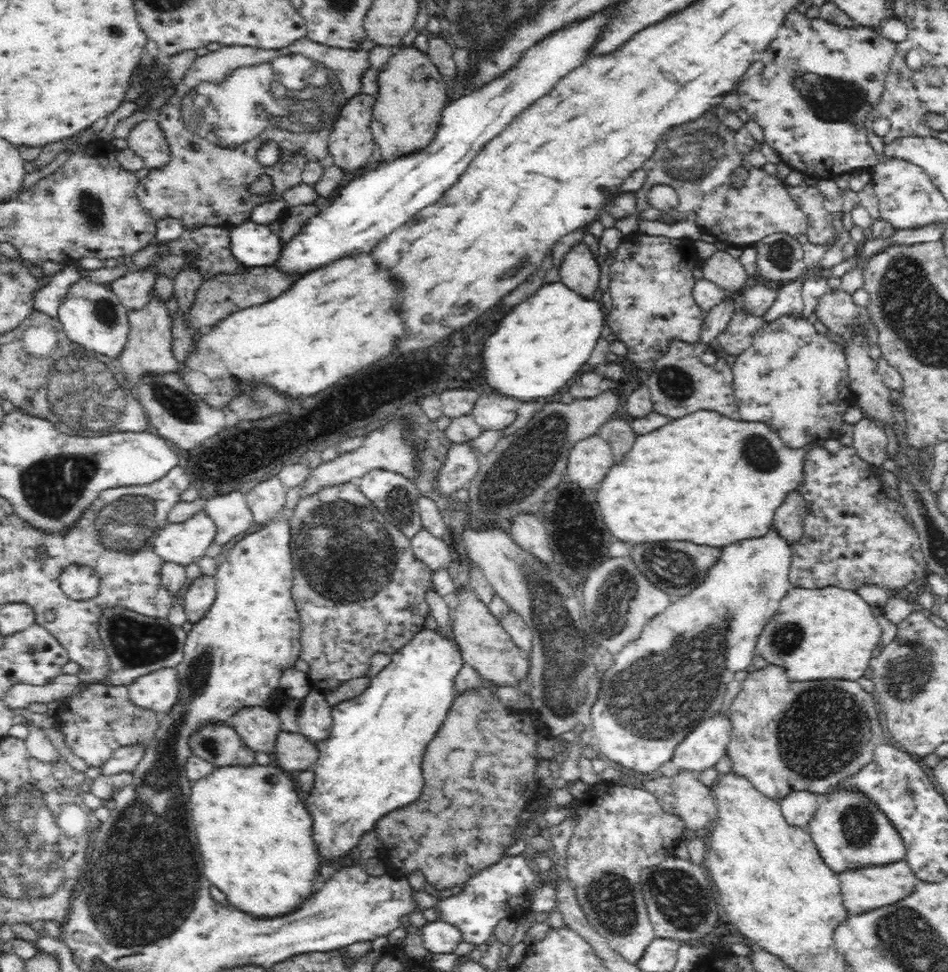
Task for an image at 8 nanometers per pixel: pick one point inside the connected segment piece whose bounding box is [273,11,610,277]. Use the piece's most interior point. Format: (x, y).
(370, 207)

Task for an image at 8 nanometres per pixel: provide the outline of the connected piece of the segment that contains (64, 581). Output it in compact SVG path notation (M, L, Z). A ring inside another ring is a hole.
M68 566L60 576L61 589L70 599L84 600L98 595L98 576L88 566Z

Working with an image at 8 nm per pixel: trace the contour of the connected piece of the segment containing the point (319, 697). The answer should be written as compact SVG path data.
M311 690L304 698L297 716L300 734L316 743L330 736L333 730L332 708L323 692Z

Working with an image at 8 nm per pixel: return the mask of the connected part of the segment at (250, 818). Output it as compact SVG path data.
M217 766L191 784L190 810L204 858L206 878L224 891L234 908L257 918L290 914L321 883L316 882L312 819L282 770L270 766Z

